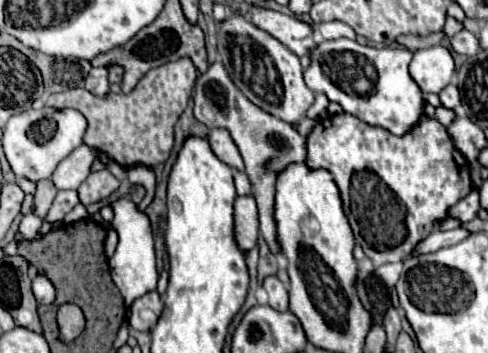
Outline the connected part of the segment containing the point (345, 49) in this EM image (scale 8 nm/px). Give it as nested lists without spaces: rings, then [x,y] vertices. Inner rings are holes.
[[[349,38],[325,40],[313,50],[311,66],[305,70],[305,84],[313,92],[327,94],[329,100],[339,102],[347,114],[377,128],[385,128],[395,136],[409,134],[425,116],[425,98],[421,88],[409,74],[413,52],[397,48],[361,46]]]

